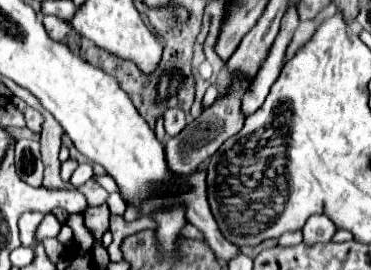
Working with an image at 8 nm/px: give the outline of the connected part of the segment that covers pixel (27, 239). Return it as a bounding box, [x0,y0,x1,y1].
[19,212,45,246]

